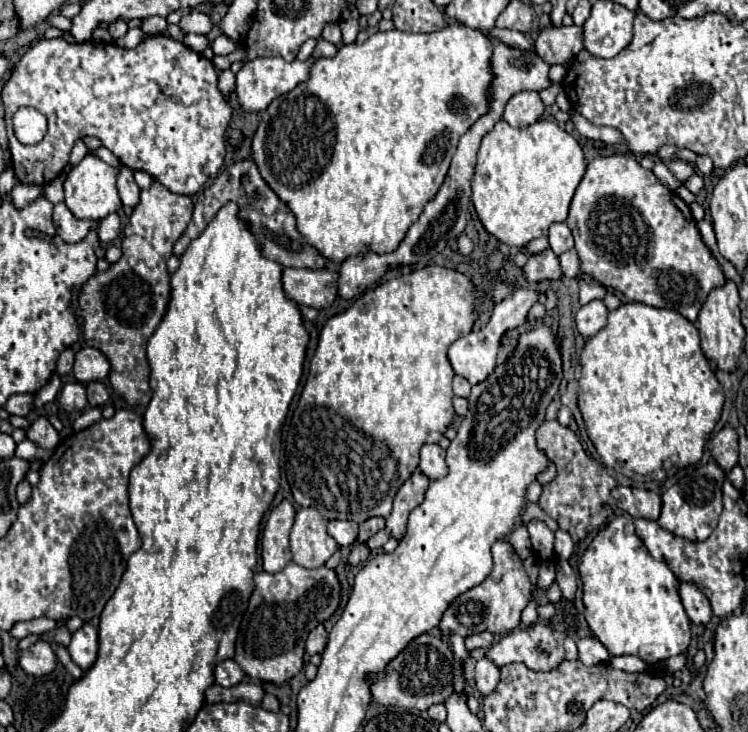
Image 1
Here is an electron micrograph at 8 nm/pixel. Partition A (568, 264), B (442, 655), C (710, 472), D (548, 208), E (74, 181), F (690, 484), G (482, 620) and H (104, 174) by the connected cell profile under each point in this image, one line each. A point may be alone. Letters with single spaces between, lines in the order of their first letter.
A
B
C F
D
E H
G

